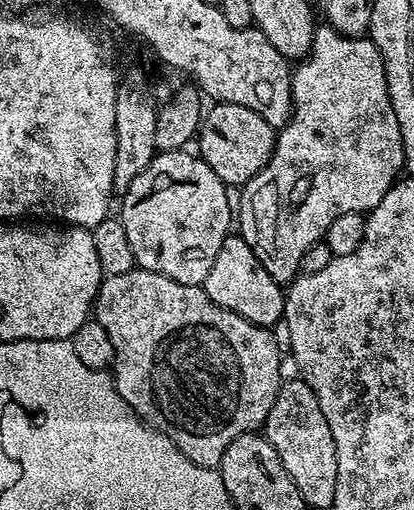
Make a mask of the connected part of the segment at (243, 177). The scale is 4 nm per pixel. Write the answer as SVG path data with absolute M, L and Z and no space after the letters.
M217 103L212 107L214 109L210 113L208 110L201 118L201 127L195 138L196 152L226 186L244 187L271 159L277 133L267 119L263 119L263 115L255 115L251 107L239 107L235 103Z

